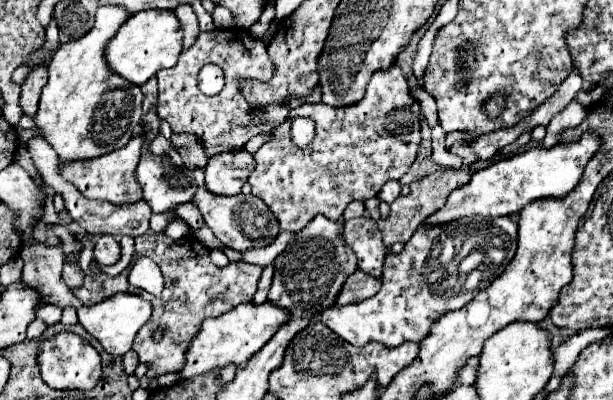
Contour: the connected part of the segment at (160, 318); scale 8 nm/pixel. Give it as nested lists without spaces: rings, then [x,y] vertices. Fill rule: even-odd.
[[[148,230],[144,236],[136,238],[136,252],[134,252],[132,264],[140,256],[148,256],[160,266],[164,282],[166,282],[162,296],[156,298],[144,290],[130,286],[128,270],[124,270],[118,276],[108,276],[96,266],[90,266],[92,272],[96,272],[96,278],[92,280],[86,276],[84,286],[74,290],[74,294],[78,300],[82,300],[84,306],[98,304],[100,300],[112,298],[114,294],[120,294],[120,292],[138,294],[144,300],[148,300],[152,304],[154,312],[152,312],[150,320],[138,330],[132,350],[140,356],[140,362],[150,366],[146,376],[158,378],[168,372],[180,372],[180,368],[184,366],[184,354],[186,354],[192,338],[198,334],[204,318],[216,318],[216,316],[222,316],[224,312],[236,308],[242,302],[252,302],[262,268],[254,266],[254,264],[246,264],[246,262],[238,262],[238,264],[230,262],[226,268],[216,268],[208,256],[208,248],[200,246],[200,242],[196,242],[192,236],[184,236],[182,240],[174,242],[168,236],[164,236],[162,232],[156,234],[154,230]],[[158,326],[164,326],[164,336],[160,342],[154,342],[152,332]]]

